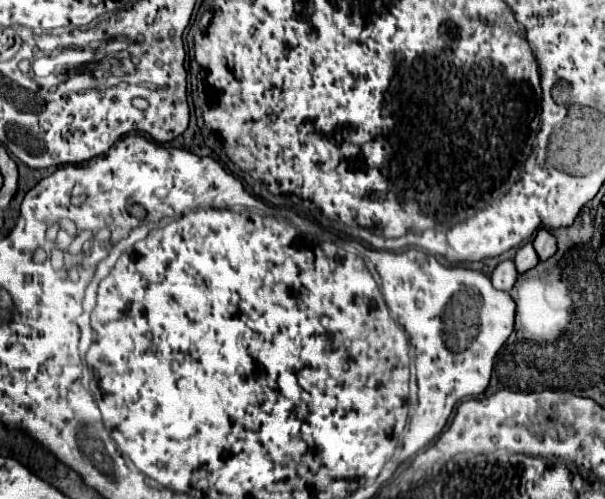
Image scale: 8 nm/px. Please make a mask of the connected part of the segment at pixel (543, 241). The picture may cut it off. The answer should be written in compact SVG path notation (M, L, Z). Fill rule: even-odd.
M540 229L538 231L538 235L534 237L534 249L538 251L542 261L556 253L556 237L552 235L550 229Z

